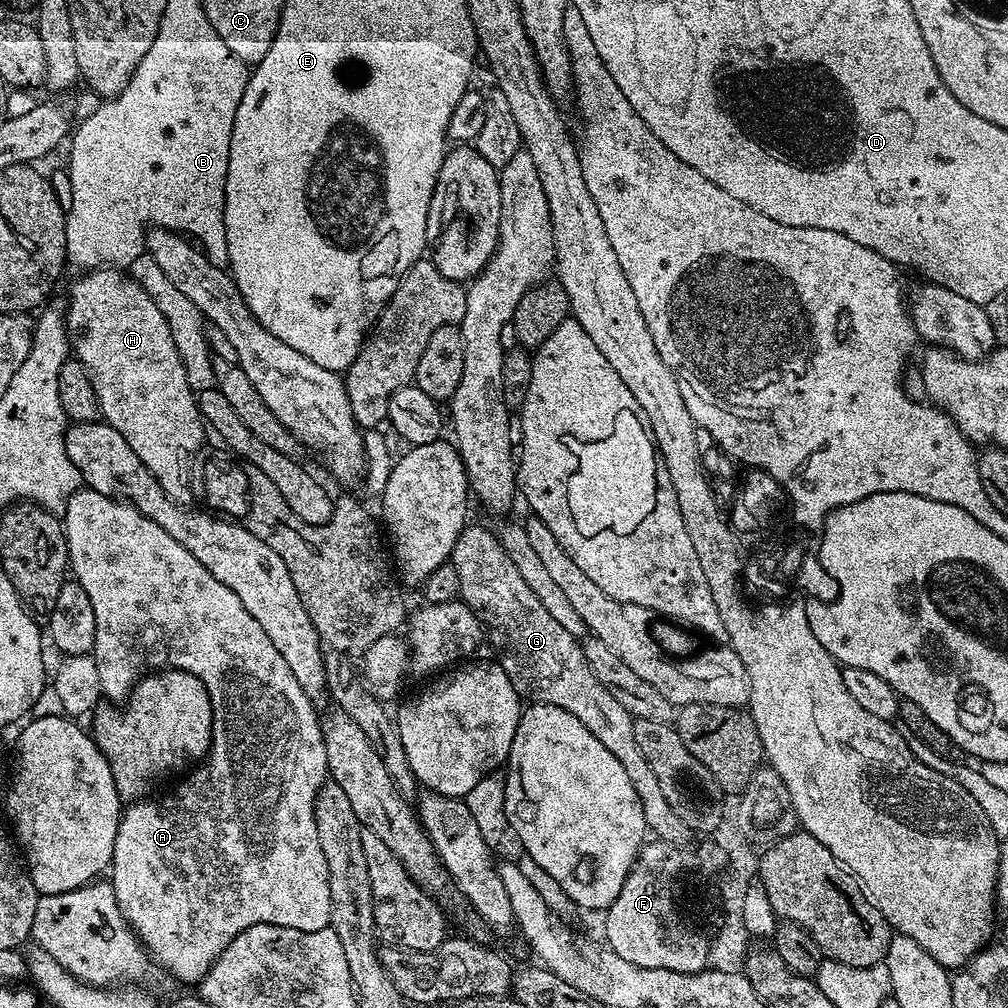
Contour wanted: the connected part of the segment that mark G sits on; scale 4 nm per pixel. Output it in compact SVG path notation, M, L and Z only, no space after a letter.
M469 523L462 534L458 534L458 542L454 542L450 562L454 570L458 570L459 599L479 614L487 643L496 647L500 669L510 677L518 695L525 701L558 706L566 710L566 714L574 714L574 718L578 718L578 722L582 722L582 726L586 726L586 730L622 762L642 802L648 832L657 840L683 845L683 840L690 836L690 829L674 810L670 810L670 802L666 802L662 786L658 786L658 777L646 758L642 758L642 750L638 750L638 742L634 742L633 716L617 702L610 690L606 690L606 686L602 686L602 682L598 682L598 678L594 678L581 641L563 628L542 607L542 602L538 602L534 590L530 590L522 574L518 574L510 554L502 550L499 535L493 529L491 532L480 524Z

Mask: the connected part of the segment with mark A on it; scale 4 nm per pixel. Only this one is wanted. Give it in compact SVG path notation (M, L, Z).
M84 486L69 498L62 509L62 523L64 525L64 537L68 547L68 567L70 576L75 583L86 590L86 598L90 598L90 606L94 606L94 646L91 655L96 657L98 666L98 678L100 679L100 691L109 701L127 701L133 688L140 683L141 679L149 675L150 670L160 670L165 667L164 648L168 651L168 664L173 668L194 674L206 686L206 694L210 694L210 706L212 707L212 745L208 755L195 770L189 771L183 777L184 780L169 796L161 800L145 798L139 802L132 802L123 809L118 834L114 838L114 854L110 865L110 883L120 912L127 918L128 927L136 933L140 943L144 945L149 957L156 960L176 980L184 984L199 985L204 975L212 969L212 964L250 926L259 924L273 924L274 926L286 926L303 932L313 932L329 927L332 923L330 918L330 878L326 857L322 854L322 845L318 842L318 826L316 825L316 795L322 785L329 779L328 759L326 758L326 746L324 735L320 729L322 720L316 717L317 705L298 686L298 678L290 674L290 666L278 654L274 642L262 626L258 626L258 618L242 606L238 594L230 590L230 586L222 586L186 546L182 546L158 522L154 522L134 507L133 504L123 499L106 494L98 494L92 488Z

